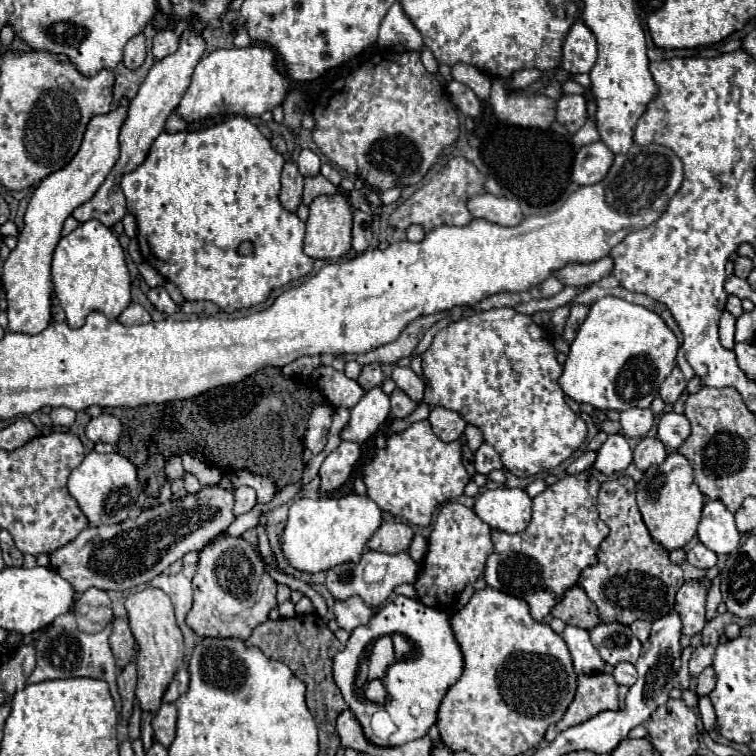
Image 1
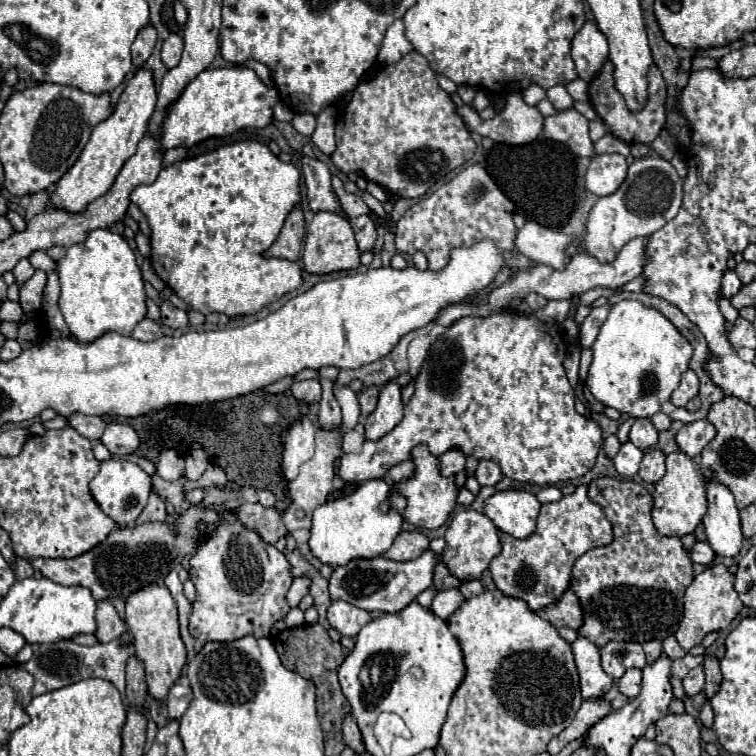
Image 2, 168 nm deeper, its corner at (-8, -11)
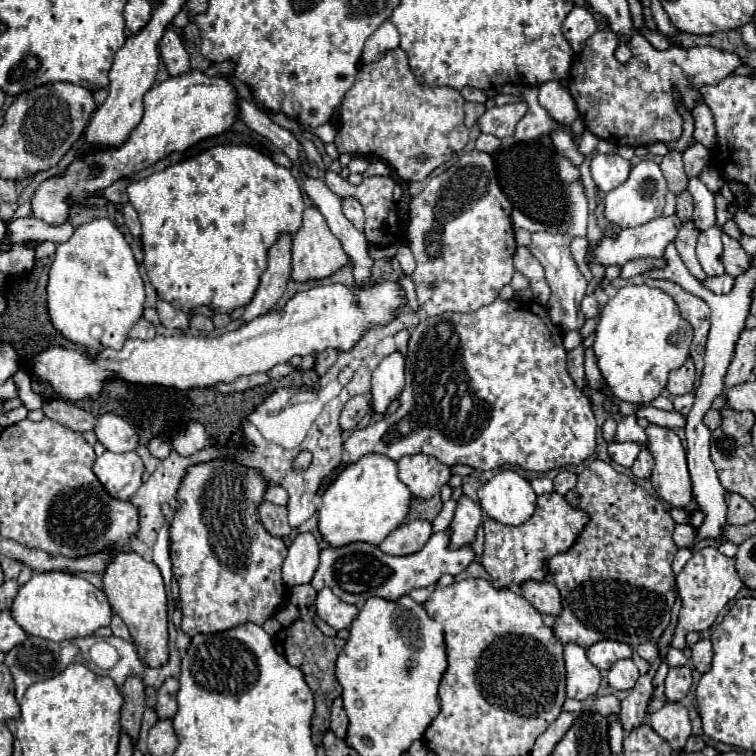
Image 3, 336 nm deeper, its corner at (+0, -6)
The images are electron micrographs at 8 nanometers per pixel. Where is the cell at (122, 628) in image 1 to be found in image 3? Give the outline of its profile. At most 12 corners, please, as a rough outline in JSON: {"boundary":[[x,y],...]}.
{"boundary":[[129,675],[121,695],[121,727],[137,743],[145,711],[143,681]]}

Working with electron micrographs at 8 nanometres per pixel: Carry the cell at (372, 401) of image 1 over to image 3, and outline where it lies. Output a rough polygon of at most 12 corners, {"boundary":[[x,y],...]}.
{"boundary":[[401,353],[385,357],[373,371],[371,411],[387,413],[403,391],[405,361]]}

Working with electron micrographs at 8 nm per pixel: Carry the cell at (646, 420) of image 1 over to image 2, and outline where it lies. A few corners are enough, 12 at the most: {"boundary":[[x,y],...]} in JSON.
{"boundary":[[637,418],[629,442],[639,450],[657,444],[657,430],[649,418]]}

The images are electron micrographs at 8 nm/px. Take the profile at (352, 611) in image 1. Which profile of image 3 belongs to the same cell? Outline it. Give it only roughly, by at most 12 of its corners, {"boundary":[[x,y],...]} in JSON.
{"boundary":[[329,587],[317,593],[317,615],[337,631],[359,615]]}

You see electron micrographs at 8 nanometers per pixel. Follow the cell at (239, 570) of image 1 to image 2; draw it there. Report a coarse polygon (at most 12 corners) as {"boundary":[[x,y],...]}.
{"boundary":[[217,504],[197,524],[189,632],[269,636],[289,612],[283,552]]}

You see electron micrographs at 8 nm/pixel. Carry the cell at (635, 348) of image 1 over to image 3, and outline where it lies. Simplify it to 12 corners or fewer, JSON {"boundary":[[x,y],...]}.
{"boundary":[[627,285],[593,353],[619,401],[645,405],[687,361],[693,329],[669,295]]}

